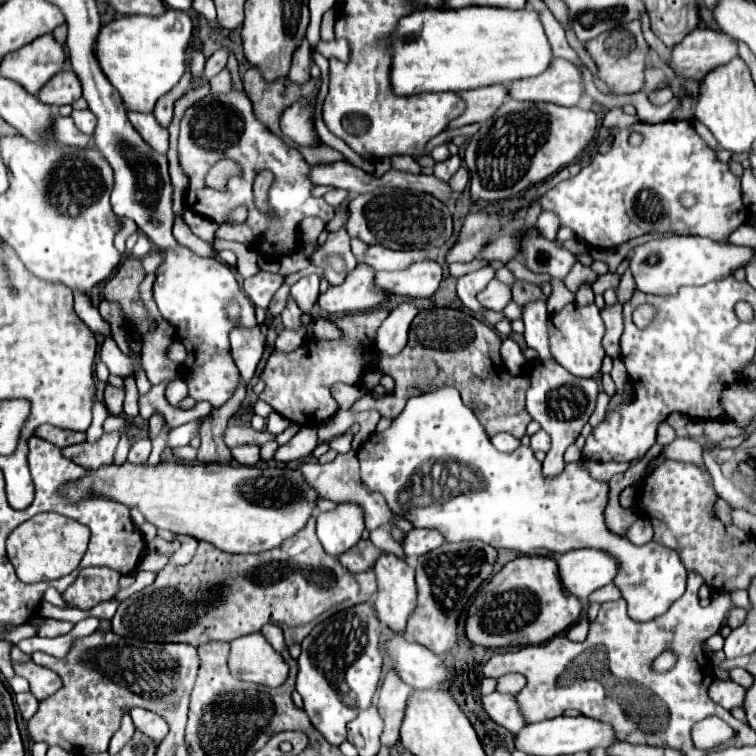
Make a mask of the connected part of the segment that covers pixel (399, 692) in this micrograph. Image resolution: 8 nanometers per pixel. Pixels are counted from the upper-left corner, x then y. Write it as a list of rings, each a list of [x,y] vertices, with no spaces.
[[[390,670],[380,686],[378,692],[378,712],[384,720],[384,732],[382,732],[382,744],[386,746],[394,746],[400,736],[398,736],[398,728],[402,724],[404,718],[404,710],[406,710],[406,702],[412,694],[412,688],[406,686],[400,678],[396,670]]]

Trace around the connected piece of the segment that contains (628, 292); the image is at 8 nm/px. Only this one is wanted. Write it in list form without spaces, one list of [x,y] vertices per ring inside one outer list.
[[[626,270],[626,274],[620,278],[620,284],[616,288],[616,296],[618,296],[618,302],[620,304],[626,304],[630,298],[632,298],[632,292],[634,292],[634,278],[630,274],[630,270]]]

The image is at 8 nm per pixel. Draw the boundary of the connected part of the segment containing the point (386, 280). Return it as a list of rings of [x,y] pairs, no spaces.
[[[432,260],[418,262],[408,270],[378,271],[376,284],[406,298],[430,298],[442,280],[442,266]]]

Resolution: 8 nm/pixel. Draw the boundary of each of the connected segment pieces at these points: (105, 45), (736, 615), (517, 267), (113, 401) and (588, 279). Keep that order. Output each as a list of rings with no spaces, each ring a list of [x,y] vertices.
[[[168,10],[162,16],[120,16],[100,28],[94,48],[100,70],[120,92],[128,110],[150,114],[156,100],[178,84],[186,70],[184,48],[192,34],[190,20],[186,12]]]
[[[732,606],[726,624],[728,624],[730,628],[736,628],[736,626],[740,626],[740,624],[744,622],[744,618],[746,618],[746,610],[744,610],[744,608],[738,608],[738,606]]]
[[[518,256],[506,264],[506,267],[513,273],[516,279],[541,285],[544,282],[550,282],[551,276],[548,274],[535,274],[530,271],[524,262],[522,256]]]
[[[114,386],[104,388],[104,404],[112,416],[122,414],[122,402],[124,402],[124,394],[118,388],[114,388]]]
[[[578,262],[578,264],[570,270],[570,274],[566,276],[564,284],[566,284],[566,288],[568,288],[572,294],[576,294],[576,292],[578,292],[578,288],[580,288],[582,284],[592,286],[592,284],[596,282],[596,278],[598,278],[598,274],[596,274],[596,272],[592,272],[590,268],[586,268],[586,266],[582,266],[582,264]]]

